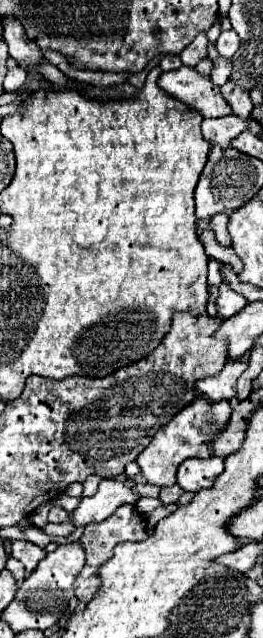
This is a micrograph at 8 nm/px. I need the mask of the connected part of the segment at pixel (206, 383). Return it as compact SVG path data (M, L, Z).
M229 360L219 374L201 378L201 380L195 384L195 386L197 386L197 392L209 396L211 402L219 402L221 398L233 398L233 396L235 396L237 378L239 378L245 370L247 370L247 364L245 364L245 362Z

